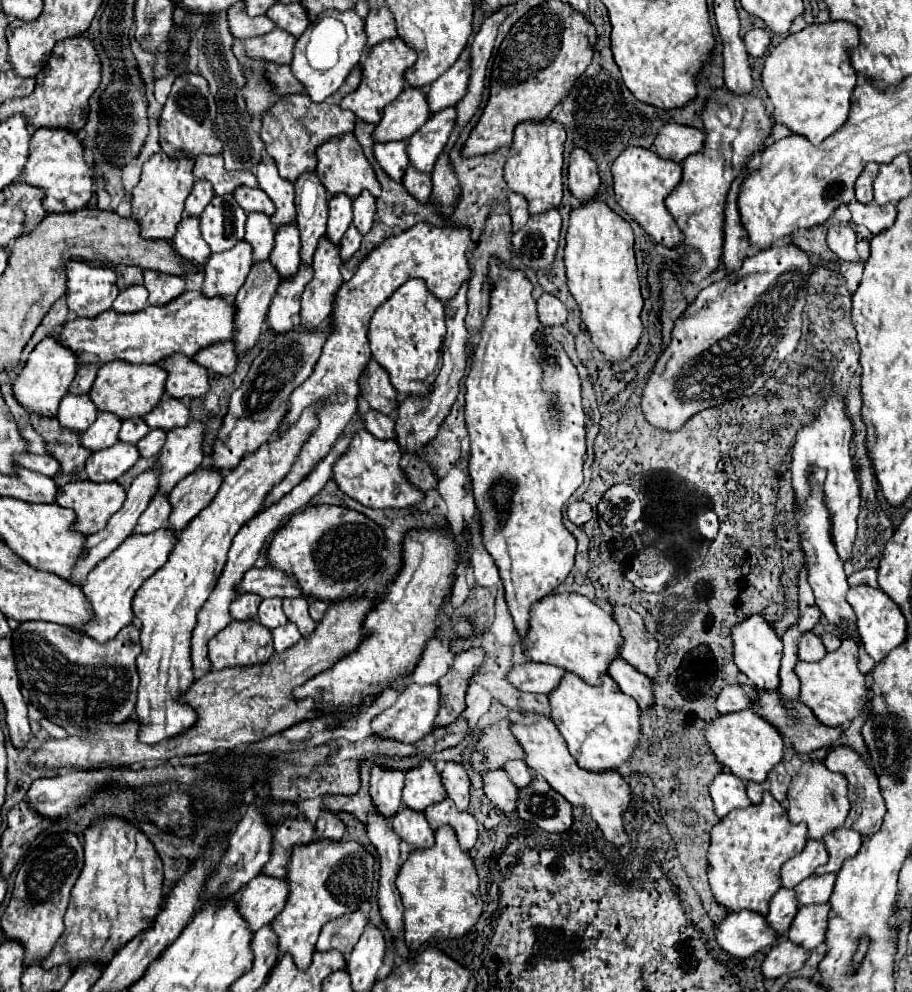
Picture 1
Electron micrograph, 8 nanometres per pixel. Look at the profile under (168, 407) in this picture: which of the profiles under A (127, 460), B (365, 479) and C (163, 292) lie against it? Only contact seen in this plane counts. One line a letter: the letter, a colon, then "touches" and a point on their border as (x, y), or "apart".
A: apart
B: apart
C: apart

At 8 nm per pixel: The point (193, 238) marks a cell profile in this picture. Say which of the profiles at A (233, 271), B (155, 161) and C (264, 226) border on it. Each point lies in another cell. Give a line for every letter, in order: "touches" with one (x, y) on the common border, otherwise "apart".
A: touches (206, 261)
B: touches (177, 226)
C: apart

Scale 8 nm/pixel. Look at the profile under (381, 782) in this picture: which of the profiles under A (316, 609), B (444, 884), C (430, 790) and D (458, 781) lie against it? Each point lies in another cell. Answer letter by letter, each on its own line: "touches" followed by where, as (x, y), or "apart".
A: apart
B: touches (396, 811)
C: touches (402, 789)
D: apart

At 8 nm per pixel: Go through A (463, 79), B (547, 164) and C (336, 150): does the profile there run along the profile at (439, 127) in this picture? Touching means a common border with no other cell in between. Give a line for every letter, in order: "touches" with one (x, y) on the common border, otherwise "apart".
A: touches (443, 108)
B: apart
C: apart

